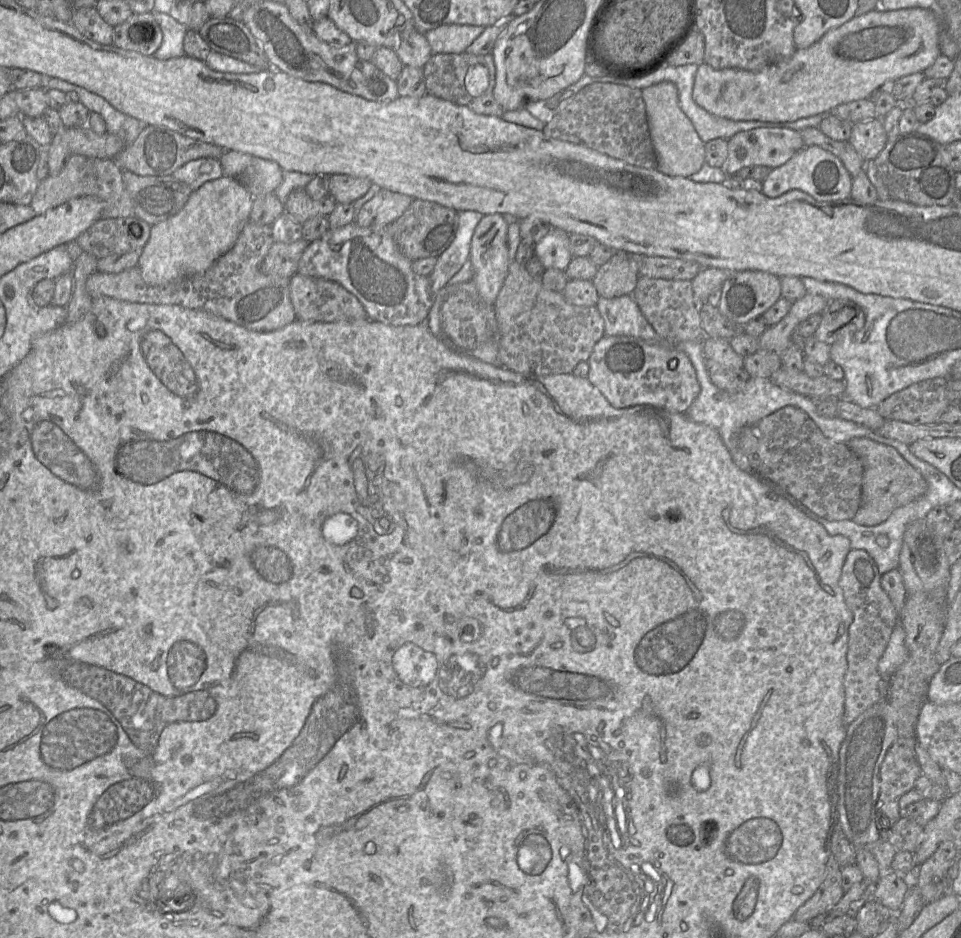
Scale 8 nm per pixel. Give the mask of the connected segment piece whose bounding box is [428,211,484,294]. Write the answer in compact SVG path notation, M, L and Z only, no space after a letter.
M477 211L458 212L458 229L455 238L437 257L437 263L428 276L433 294L444 288L469 258L473 233L483 216Z

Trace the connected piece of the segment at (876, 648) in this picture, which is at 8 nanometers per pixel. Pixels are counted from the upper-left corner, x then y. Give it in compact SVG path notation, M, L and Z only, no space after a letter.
M851 549L844 561L839 586L845 603L853 615L849 627L847 671L844 676L844 714L847 726L861 713L882 700L885 679L878 672L878 663L889 642L899 615L881 586L881 574L873 558L861 549Z

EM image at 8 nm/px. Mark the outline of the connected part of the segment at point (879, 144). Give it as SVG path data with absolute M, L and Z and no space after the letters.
M882 118L853 124L848 142L864 161L876 158L888 142Z

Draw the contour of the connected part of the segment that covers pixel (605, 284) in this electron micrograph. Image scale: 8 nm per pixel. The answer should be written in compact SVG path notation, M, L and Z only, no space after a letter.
M619 251L598 267L592 279L599 297L632 295L639 279L638 265L629 253Z

